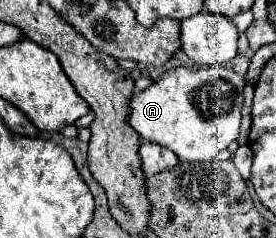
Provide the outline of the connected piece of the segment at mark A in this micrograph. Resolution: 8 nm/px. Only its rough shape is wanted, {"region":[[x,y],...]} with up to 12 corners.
{"region":[[175,67],[131,97],[129,125],[183,161],[239,135],[245,79]]}

